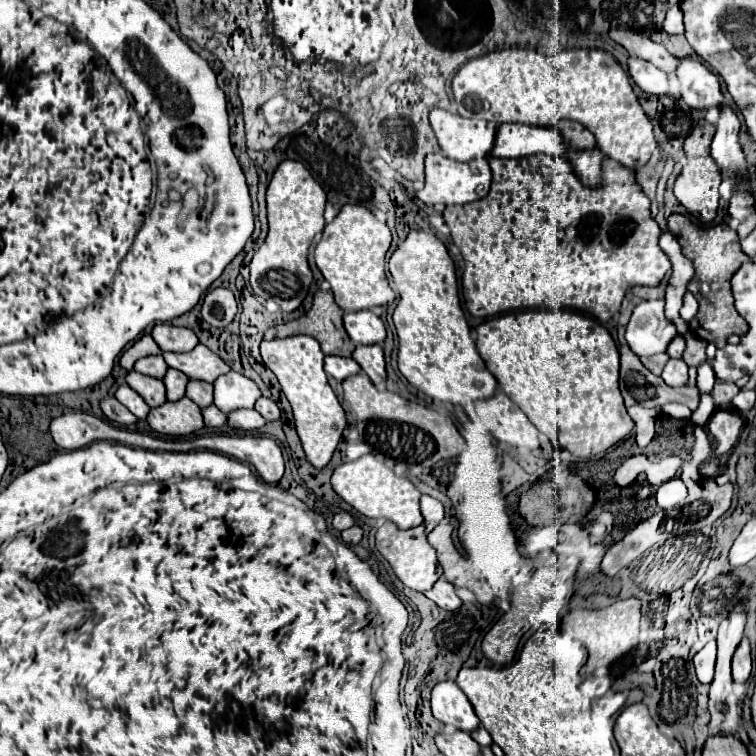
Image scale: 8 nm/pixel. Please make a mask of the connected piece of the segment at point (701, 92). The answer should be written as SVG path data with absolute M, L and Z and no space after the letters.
M678 58L678 68L676 68L676 78L680 82L680 92L682 98L688 106L720 106L724 102L724 96L720 92L720 80L716 74L712 74L700 60L696 58Z

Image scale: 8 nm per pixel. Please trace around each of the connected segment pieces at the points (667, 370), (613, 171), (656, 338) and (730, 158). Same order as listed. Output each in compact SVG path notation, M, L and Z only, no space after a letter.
M682 358L668 360L666 366L664 366L664 372L662 372L662 380L672 388L684 386L688 382L688 366L686 366L686 362Z
M546 154L516 160L490 158L488 162L492 168L488 196L468 206L446 206L444 210L452 242L464 258L462 296L472 316L488 318L522 308L572 308L608 322L620 310L632 286L658 286L670 270L670 260L658 246L662 230L654 222L650 200L636 184L630 168L608 158L608 166L604 166L604 190L584 190L568 162Z
M664 300L640 302L626 326L626 342L636 356L664 352L674 336L676 328L664 316Z
M722 104L718 110L720 110L720 118L712 140L712 158L722 166L724 180L734 172L742 172L744 176L748 176L744 164L744 152L740 150L738 144L738 130L740 130L738 116L728 104Z

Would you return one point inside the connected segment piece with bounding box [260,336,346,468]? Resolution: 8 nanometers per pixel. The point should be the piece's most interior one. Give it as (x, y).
(297, 361)

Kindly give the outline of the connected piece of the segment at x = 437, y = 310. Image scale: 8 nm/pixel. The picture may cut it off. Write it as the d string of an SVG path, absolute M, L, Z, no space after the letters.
M412 230L390 256L388 270L400 296L392 318L398 334L398 368L402 376L426 396L460 406L494 394L496 378L486 370L466 324L454 262L446 246L430 232Z

